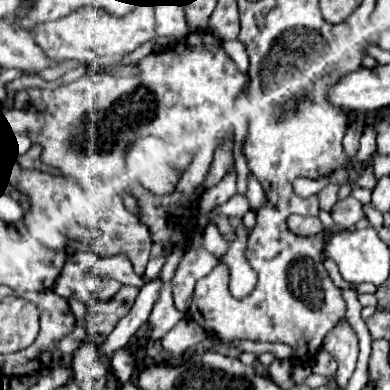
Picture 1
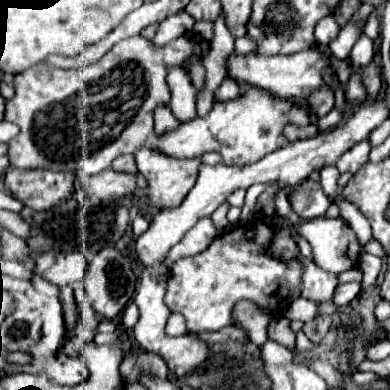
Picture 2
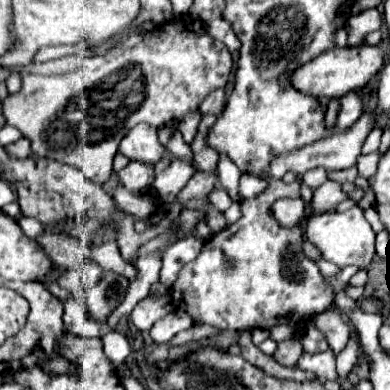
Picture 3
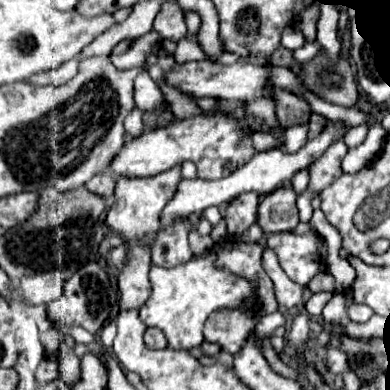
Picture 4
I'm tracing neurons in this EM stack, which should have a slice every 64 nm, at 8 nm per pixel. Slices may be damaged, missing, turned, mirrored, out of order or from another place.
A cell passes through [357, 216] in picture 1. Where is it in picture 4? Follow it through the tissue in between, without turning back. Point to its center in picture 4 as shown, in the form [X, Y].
[278, 213]

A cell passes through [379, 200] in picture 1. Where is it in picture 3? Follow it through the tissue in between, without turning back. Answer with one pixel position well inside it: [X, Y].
[368, 164]

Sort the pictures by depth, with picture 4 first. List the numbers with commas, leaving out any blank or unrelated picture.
4, 2, 3, 1

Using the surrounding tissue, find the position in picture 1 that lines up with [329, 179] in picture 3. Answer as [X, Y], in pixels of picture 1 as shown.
[344, 197]

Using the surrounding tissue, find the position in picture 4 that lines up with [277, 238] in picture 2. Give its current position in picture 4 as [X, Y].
[253, 250]

